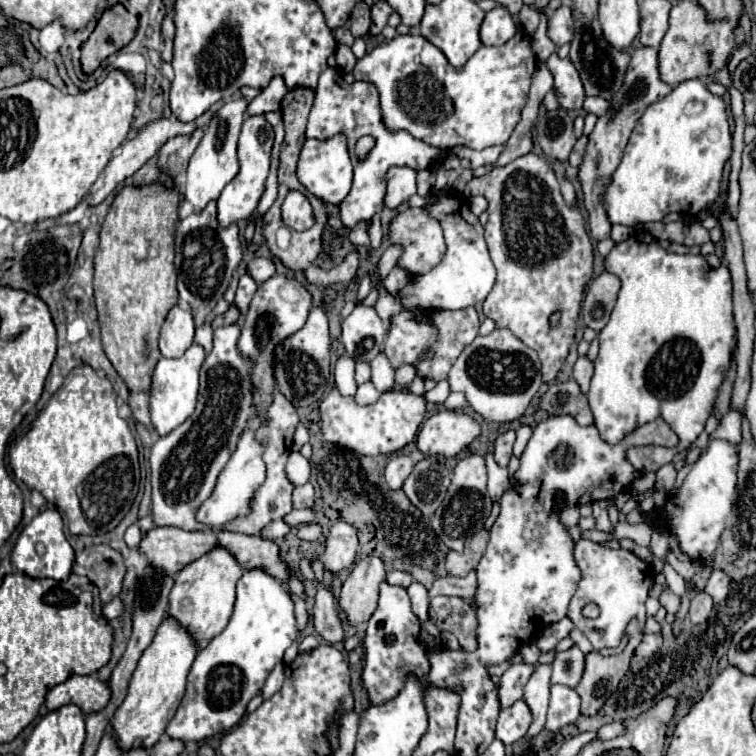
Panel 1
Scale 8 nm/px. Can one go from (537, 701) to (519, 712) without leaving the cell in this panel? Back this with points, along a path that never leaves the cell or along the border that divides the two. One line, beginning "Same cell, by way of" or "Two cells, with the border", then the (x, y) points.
Two cells, with the border (524, 699), (527, 703), (527, 706), (529, 706), (532, 712), (532, 724), (530, 725), (526, 737)

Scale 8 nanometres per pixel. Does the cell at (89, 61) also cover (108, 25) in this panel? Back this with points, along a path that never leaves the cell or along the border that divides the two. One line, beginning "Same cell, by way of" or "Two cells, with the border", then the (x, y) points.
Same cell, by way of (99, 43)

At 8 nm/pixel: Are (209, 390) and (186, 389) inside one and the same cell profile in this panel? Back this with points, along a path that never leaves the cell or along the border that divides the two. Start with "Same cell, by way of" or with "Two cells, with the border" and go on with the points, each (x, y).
Two cells, with the border (160, 437), (169, 434), (171, 430), (183, 424), (195, 411), (200, 386), (200, 369), (205, 361), (206, 353)

